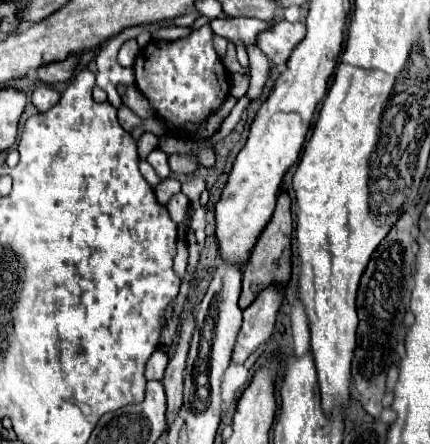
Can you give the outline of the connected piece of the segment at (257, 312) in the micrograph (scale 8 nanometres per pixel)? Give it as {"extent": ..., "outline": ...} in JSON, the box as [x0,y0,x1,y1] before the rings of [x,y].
{"extent":[232,288,284,364],"outline":[[[266,288],[266,292],[260,292],[260,296],[244,310],[244,322],[238,332],[232,364],[244,364],[246,358],[270,338],[282,296],[284,290]]]}

